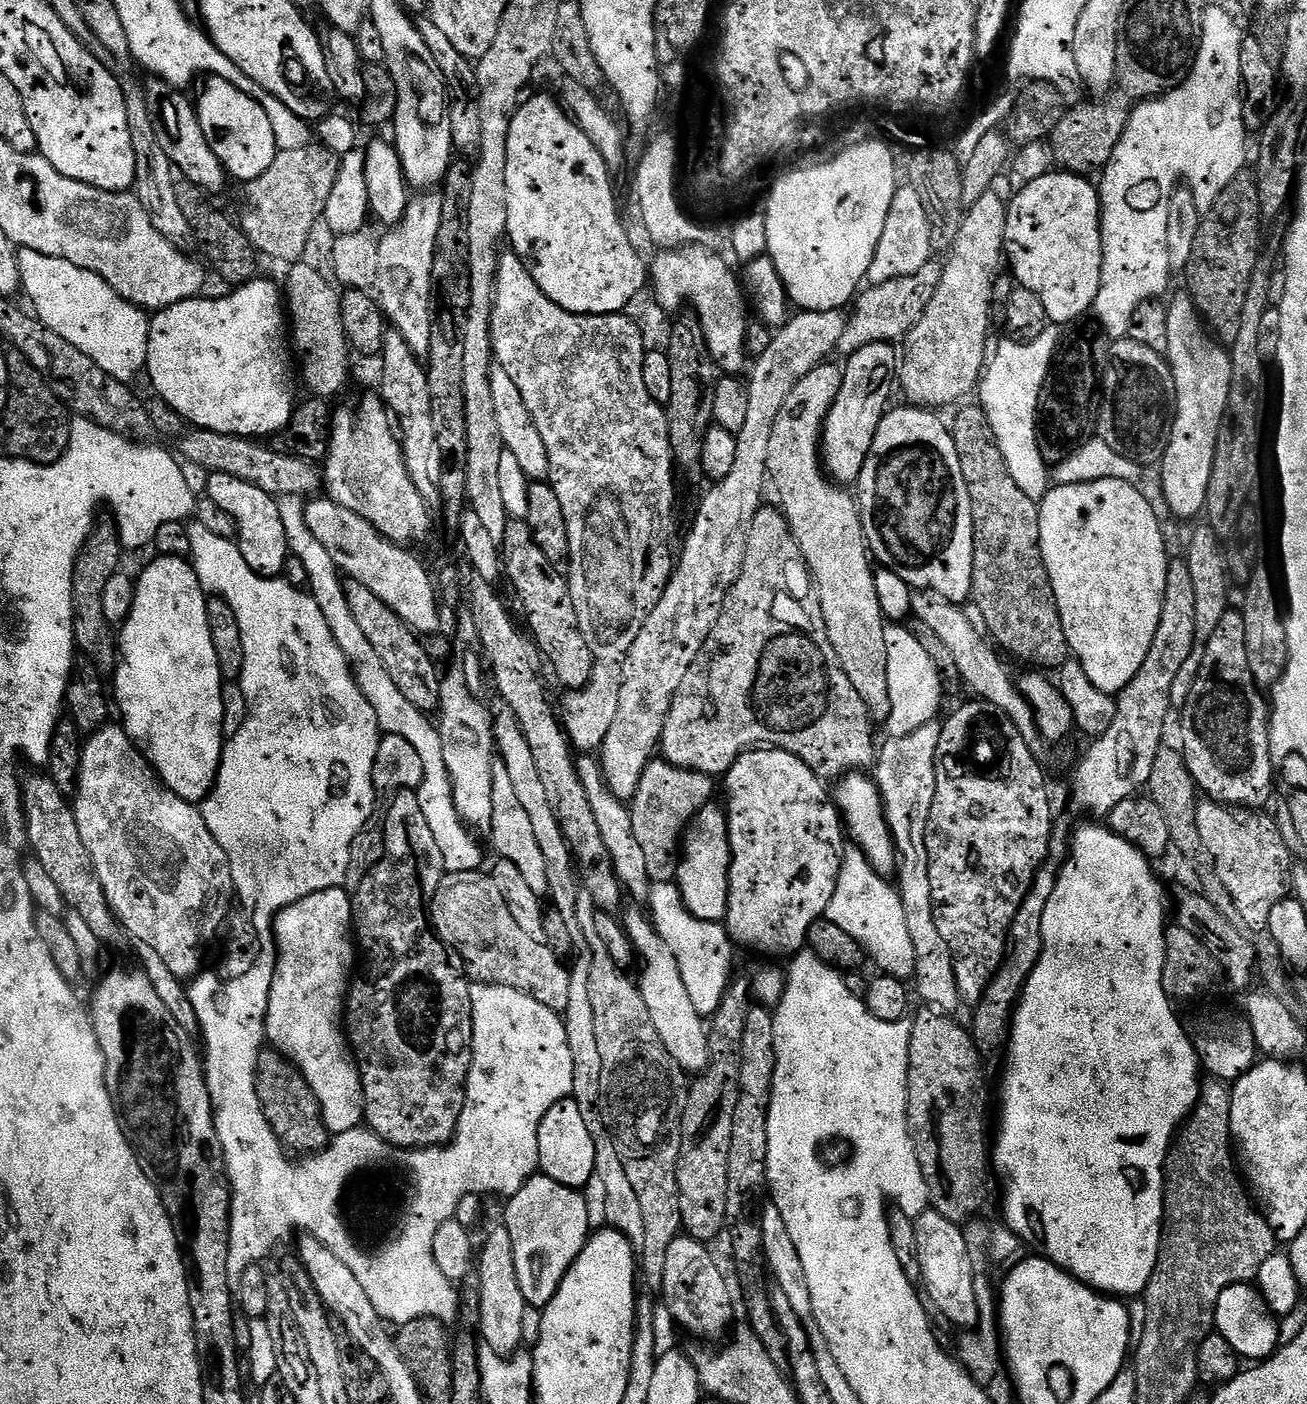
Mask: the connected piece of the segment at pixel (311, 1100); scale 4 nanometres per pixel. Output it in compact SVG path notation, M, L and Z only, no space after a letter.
M275 1050L261 1051L258 1058L258 1066L256 1067L256 1093L260 1099L262 1110L274 1130L274 1134L289 1153L304 1152L303 1154L319 1154L328 1147L330 1133L324 1125L320 1103L310 1086L310 1082L300 1073L300 1069L291 1060L287 1060L280 1052Z

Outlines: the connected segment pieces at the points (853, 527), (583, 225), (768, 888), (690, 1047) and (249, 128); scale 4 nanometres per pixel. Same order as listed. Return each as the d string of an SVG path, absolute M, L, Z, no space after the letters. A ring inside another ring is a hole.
M825 362L819 364L806 378L794 386L794 394L786 398L786 406L782 406L782 414L778 414L778 422L774 422L774 434L770 434L770 458L768 459L768 476L770 484L776 487L780 495L778 501L788 525L792 527L794 538L802 550L802 558L812 575L812 583L816 596L822 606L822 618L826 622L826 634L830 638L830 646L834 646L834 654L838 654L838 662L842 670L846 670L846 678L850 678L850 686L858 690L858 698L866 706L873 721L887 721L892 707L890 706L890 682L886 666L888 651L884 630L886 621L878 606L878 590L874 560L868 551L868 539L864 537L864 527L860 521L860 510L851 491L833 482L822 467L822 433L824 419L838 398L838 390L844 377L839 363Z
M555 95L530 96L517 108L510 122L510 142L506 146L507 243L528 267L542 294L562 306L562 310L583 316L623 313L627 309L624 307L646 288L650 268L636 253L620 221L620 208L612 189L613 173L602 162L602 154L598 154L594 142L582 134Z
M758 748L750 752L743 752L730 766L730 770L723 777L722 792L728 795L726 811L728 814L728 837L732 847L732 865L730 866L730 890L728 891L728 914L726 927L733 945L753 948L756 952L765 952L768 956L788 956L801 951L808 939L810 926L827 913L830 898L834 898L834 890L840 873L840 863L844 861L846 847L846 832L842 827L842 817L834 803L833 797L826 789L825 781L810 770L806 762L802 762L794 754L783 752L781 748Z
M632 907L636 908L623 909L622 923L624 933L630 938L642 965L639 969L640 976L638 975L642 1002L646 1002L646 1010L650 1010L654 1030L658 1030L658 1038L662 1038L662 1046L670 1050L670 1058L674 1058L674 1062L678 1062L678 1066L682 1066L685 1072L699 1074L712 1057L705 1017L694 1010L694 1002L690 1002L690 990L686 990L686 982L682 982L682 970L678 970L678 958L674 958L674 950L670 950L670 946L666 946L666 942L658 934L651 915L643 907Z
M213 76L204 82L200 100L195 101L195 106L202 122L202 134L206 134L206 142L210 142L210 150L218 154L233 181L247 182L266 174L278 151L274 142L274 126L266 110L262 110L254 98L242 94L238 86L230 86L230 82L222 78Z

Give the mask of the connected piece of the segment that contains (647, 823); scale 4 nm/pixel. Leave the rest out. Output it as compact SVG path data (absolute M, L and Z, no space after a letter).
M654 758L646 766L642 782L638 782L638 790L631 798L630 811L634 835L646 853L646 867L650 869L653 882L670 884L675 881L684 831L702 806L713 803L712 791L715 788L717 791L718 784L713 777L679 768L663 758Z

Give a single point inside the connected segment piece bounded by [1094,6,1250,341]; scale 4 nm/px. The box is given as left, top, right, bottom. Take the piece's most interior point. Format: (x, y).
(1195, 131)

